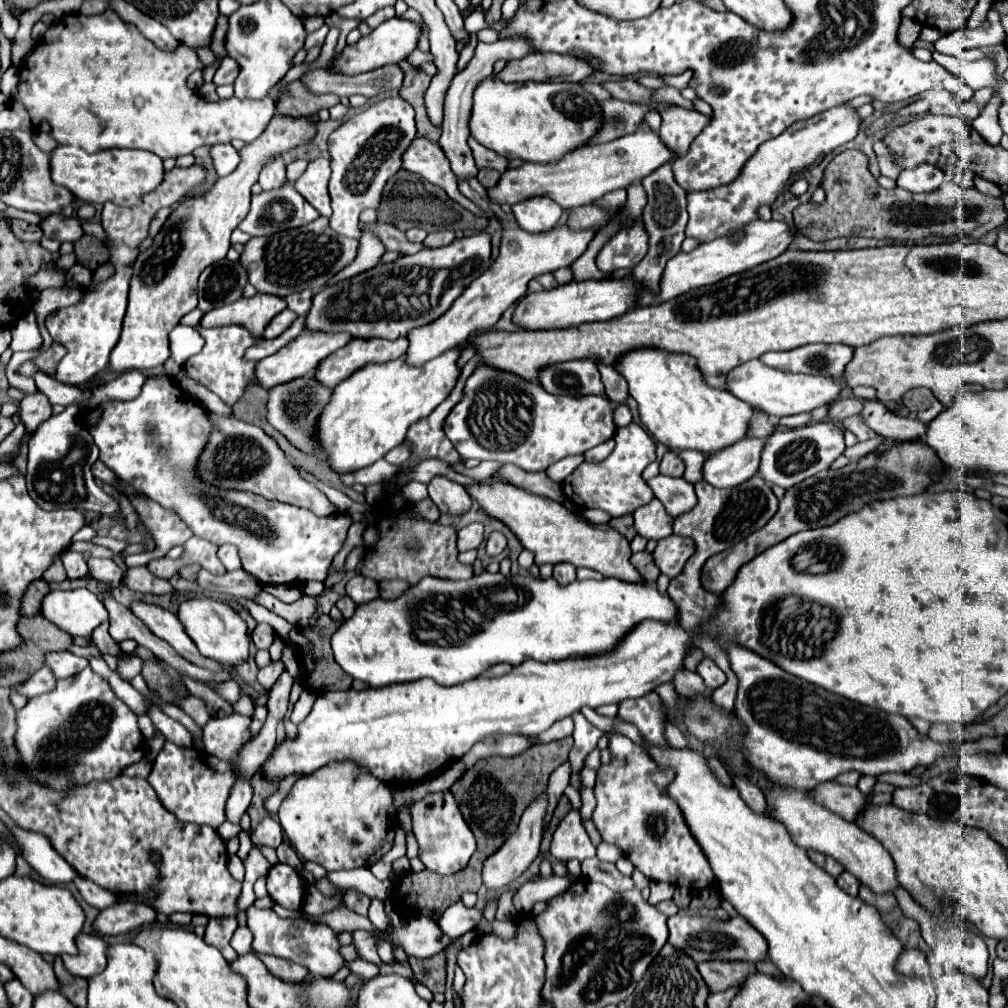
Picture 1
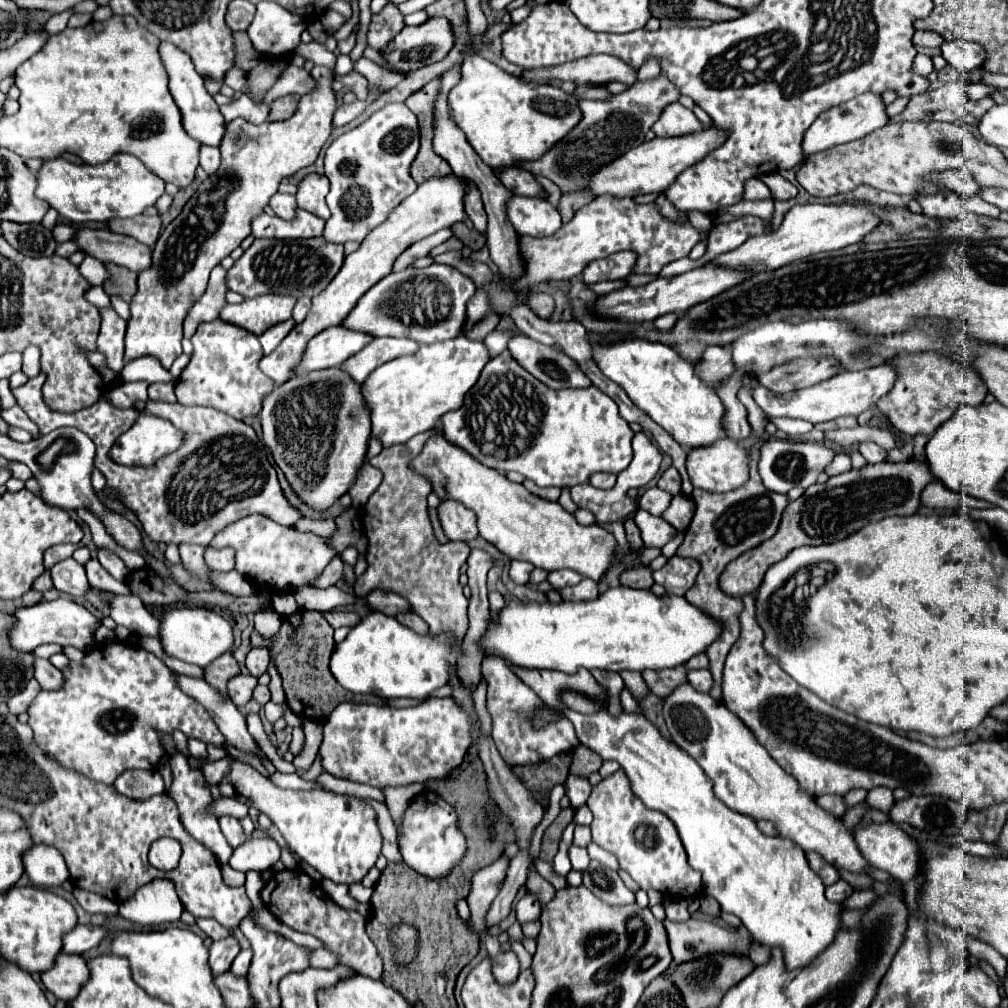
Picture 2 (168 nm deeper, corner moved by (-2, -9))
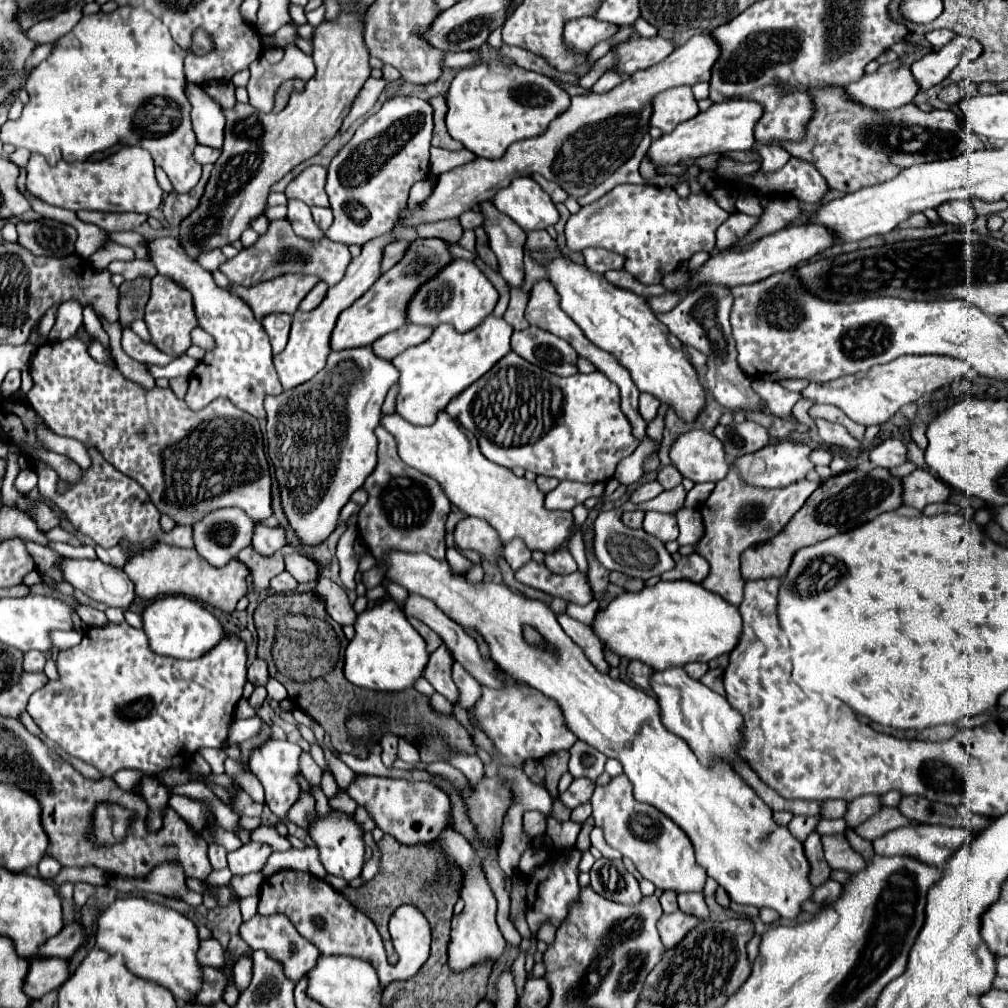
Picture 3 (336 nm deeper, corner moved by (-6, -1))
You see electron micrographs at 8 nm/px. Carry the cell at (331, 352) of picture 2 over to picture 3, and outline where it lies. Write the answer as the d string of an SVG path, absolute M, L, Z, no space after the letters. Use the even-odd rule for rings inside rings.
M436 237L414 239L408 245L406 255L390 271L386 271L374 283L374 287L370 287L370 291L366 291L366 295L362 295L362 299L358 299L352 307L348 307L346 311L340 313L336 329L332 333L332 341L330 341L332 351L372 345L382 335L406 325L408 323L406 305L410 305L410 295L414 295L414 291L418 291L418 287L422 287L422 283L426 283L426 279L430 279L430 275L438 275L438 271L442 271L442 267L446 267L446 263L450 263L450 259L454 259L454 257L452 257L450 245L446 241L436 239Z

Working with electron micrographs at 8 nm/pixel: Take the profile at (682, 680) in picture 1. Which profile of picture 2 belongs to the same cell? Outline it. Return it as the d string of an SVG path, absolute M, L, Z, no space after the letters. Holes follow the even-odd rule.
M674 667L674 669L664 669L664 671L644 671L642 677L646 679L646 683L654 695L666 697L678 685L688 683L686 673L688 673L686 667Z

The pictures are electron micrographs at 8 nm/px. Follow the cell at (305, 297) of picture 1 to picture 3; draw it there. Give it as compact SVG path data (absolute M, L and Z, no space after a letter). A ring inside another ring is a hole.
M320 281L320 283L304 297L304 301L300 303L300 309L302 309L302 311L312 311L314 307L318 307L318 305L322 303L322 299L326 297L326 291L328 291L328 289L330 289L330 285Z

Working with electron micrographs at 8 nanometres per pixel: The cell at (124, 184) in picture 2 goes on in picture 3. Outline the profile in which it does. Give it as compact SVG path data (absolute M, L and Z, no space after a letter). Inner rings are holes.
M124 147L118 153L110 155L104 161L84 161L84 163L68 163L58 161L50 165L44 155L30 155L26 165L26 189L34 197L42 199L48 205L70 209L70 211L134 211L134 213L150 213L162 203L162 189L154 177L154 161L148 151L140 147Z

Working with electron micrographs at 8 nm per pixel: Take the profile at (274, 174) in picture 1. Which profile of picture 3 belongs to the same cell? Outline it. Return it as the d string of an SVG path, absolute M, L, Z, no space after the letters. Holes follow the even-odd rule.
M290 199L288 201L288 219L290 219L296 235L310 239L310 241L320 241L324 237L322 229L316 227L316 223L310 215L310 207L306 203Z

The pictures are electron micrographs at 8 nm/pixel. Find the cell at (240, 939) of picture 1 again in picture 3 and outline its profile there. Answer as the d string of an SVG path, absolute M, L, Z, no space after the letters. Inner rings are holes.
M238 957L234 965L234 981L238 991L244 991L250 985L252 979L252 959L250 957Z

